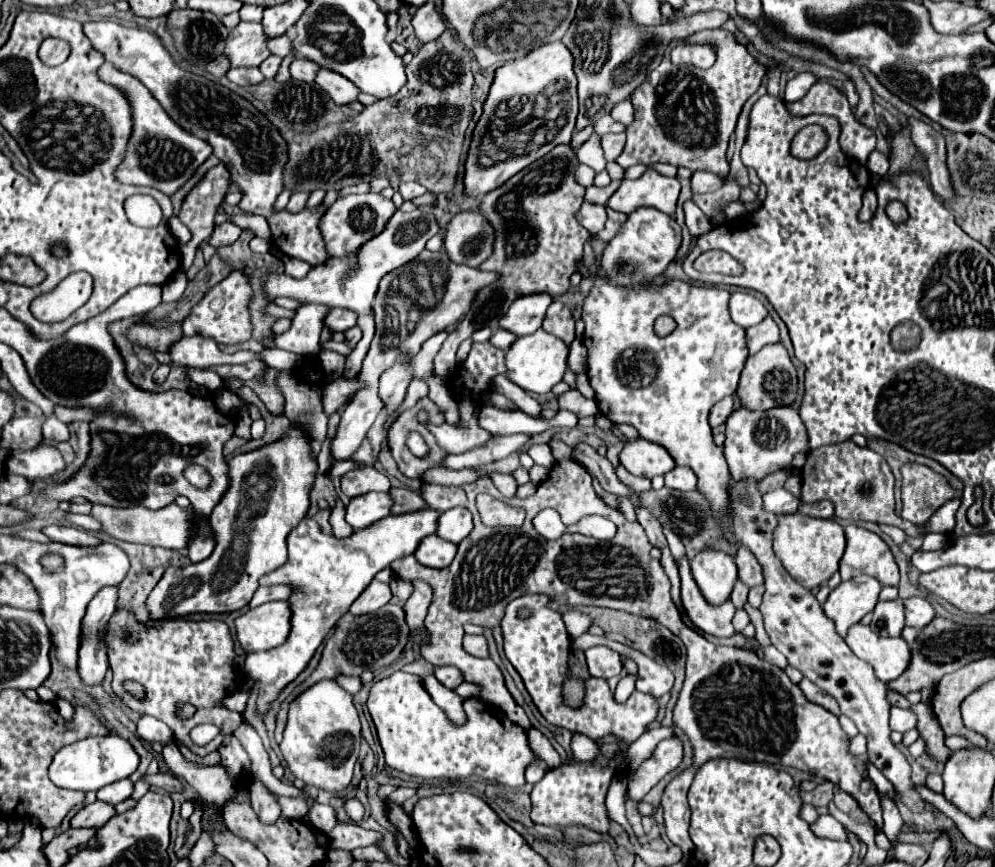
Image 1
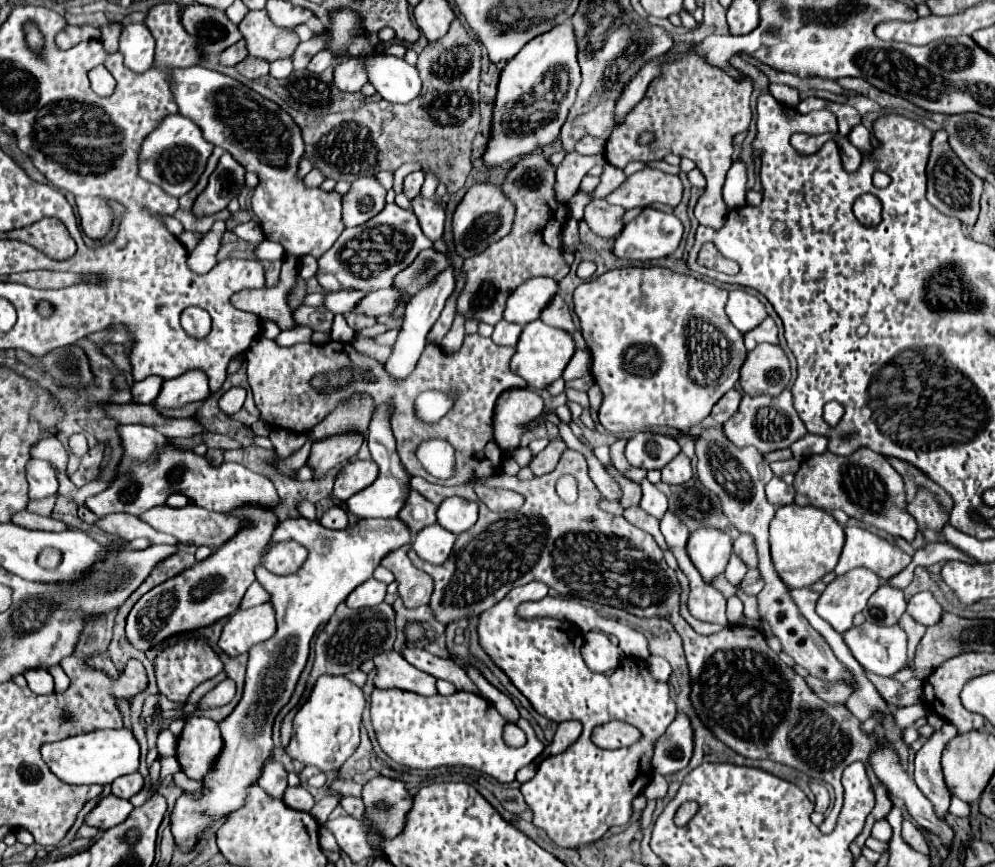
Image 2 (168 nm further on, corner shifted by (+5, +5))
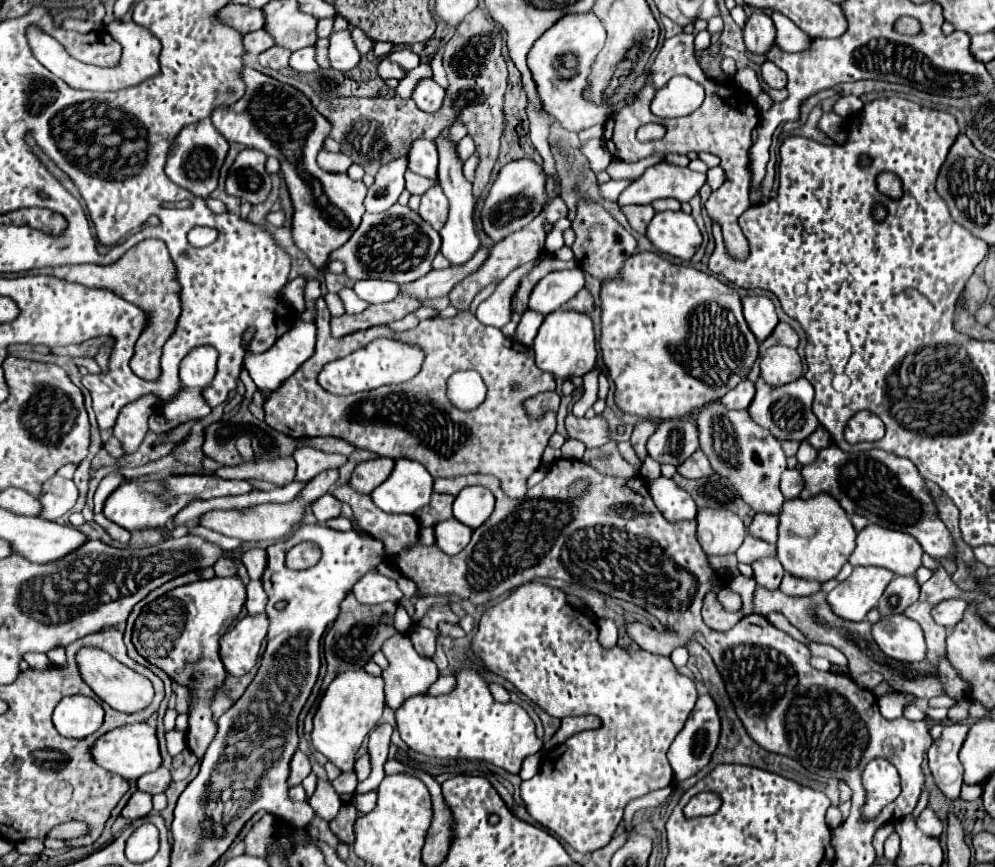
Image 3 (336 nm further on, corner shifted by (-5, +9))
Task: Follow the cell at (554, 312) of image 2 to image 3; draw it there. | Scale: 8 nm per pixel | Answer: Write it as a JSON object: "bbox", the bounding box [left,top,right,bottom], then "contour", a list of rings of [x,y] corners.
{"bbox":[562,289,594,313],"contour":[[[582,289],[582,291],[578,291],[578,295],[574,295],[570,301],[566,301],[562,305],[562,309],[580,311],[580,313],[592,313],[594,311],[594,297],[590,295],[588,289]]]}

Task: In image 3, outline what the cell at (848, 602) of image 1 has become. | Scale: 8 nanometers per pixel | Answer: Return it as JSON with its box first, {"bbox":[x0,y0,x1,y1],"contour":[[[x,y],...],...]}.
{"bbox":[828,567,894,621],"contour":[[[856,567],[852,575],[828,593],[832,611],[844,619],[864,621],[866,613],[876,607],[894,573],[882,567]]]}

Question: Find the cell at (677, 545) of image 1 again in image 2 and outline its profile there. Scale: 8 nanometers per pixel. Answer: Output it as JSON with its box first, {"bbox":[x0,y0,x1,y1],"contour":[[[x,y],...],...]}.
{"bbox":[640,479,668,521],"contour":[[[648,479],[642,481],[642,493],[644,493],[644,497],[642,497],[642,501],[640,501],[640,507],[642,507],[646,513],[654,515],[654,517],[660,521],[662,515],[666,513],[666,509],[668,509],[666,495],[660,493]]]}

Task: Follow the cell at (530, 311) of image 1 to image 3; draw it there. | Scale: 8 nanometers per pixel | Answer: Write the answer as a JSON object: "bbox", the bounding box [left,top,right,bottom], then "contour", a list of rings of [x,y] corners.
{"bbox":[530,267,584,313],"contour":[[[580,267],[554,271],[546,275],[530,295],[530,309],[538,313],[552,313],[558,311],[568,299],[572,299],[584,287],[584,273]]]}

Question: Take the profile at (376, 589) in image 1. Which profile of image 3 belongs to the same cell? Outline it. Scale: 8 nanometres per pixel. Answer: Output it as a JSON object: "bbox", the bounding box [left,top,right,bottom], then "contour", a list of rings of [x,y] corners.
{"bbox":[352,571,404,605],"contour":[[[372,571],[372,573],[366,573],[364,577],[360,577],[360,581],[354,583],[352,593],[364,605],[384,603],[384,601],[398,603],[404,597],[404,593],[398,589],[396,581],[380,575],[378,571]]]}

